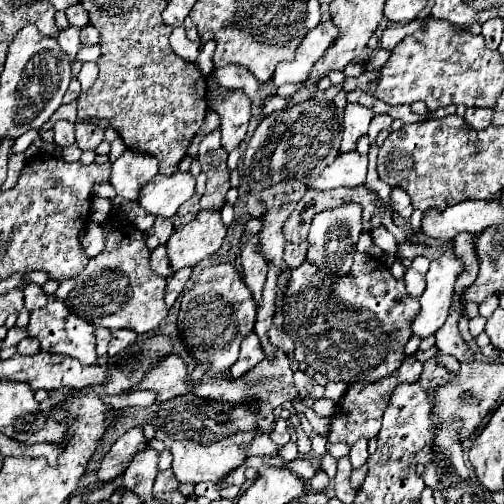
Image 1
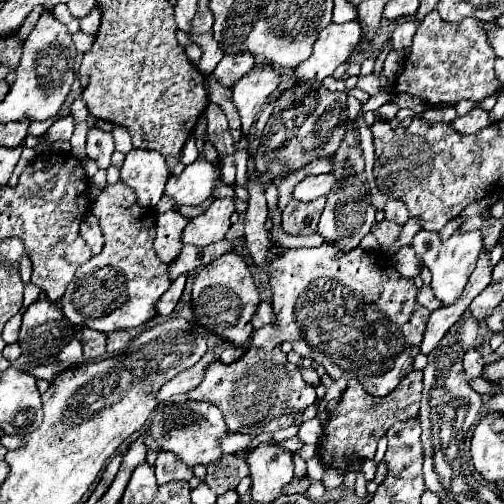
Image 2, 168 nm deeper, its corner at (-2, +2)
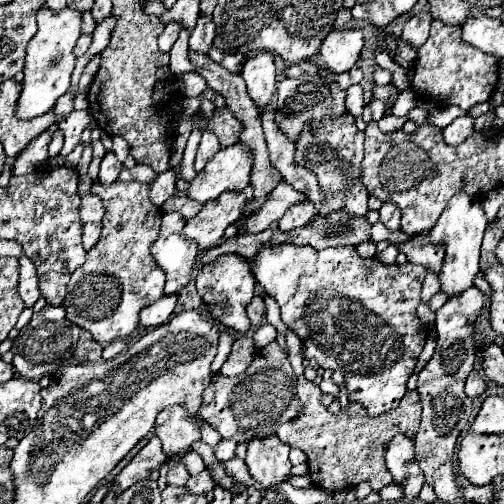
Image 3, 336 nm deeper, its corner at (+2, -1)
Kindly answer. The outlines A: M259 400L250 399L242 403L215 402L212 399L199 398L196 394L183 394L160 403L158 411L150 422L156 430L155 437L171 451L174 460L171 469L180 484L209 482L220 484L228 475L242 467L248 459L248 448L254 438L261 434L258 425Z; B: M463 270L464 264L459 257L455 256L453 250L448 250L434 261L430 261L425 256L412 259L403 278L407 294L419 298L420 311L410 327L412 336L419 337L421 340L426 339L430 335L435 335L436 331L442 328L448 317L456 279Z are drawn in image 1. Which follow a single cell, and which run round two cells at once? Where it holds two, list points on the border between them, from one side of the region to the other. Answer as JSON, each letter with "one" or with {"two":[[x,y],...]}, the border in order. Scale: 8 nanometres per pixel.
{"A":"one","B":{"two":[[431,261],[424,276],[425,286],[419,298]]}}

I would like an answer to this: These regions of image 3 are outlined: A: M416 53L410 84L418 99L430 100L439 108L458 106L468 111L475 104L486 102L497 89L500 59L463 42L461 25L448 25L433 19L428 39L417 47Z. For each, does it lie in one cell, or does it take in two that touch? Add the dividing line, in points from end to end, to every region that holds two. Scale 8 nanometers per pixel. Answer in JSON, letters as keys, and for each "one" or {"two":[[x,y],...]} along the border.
{"A":"one"}

